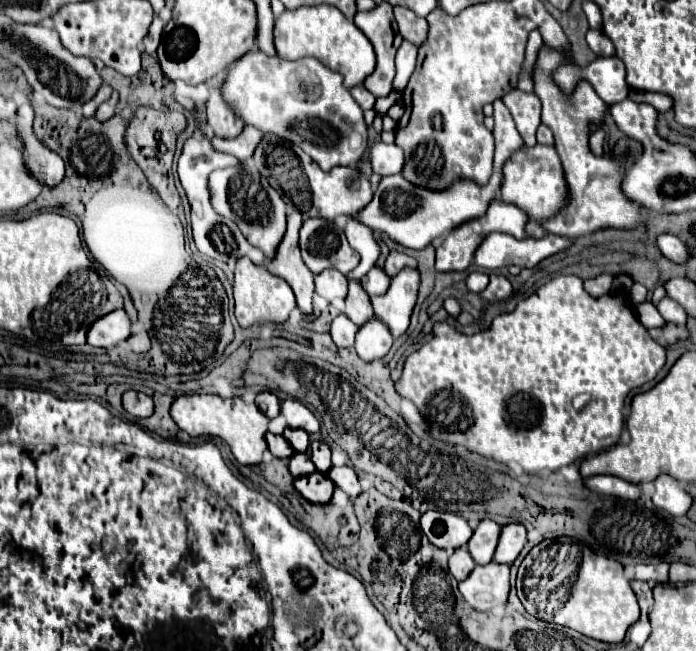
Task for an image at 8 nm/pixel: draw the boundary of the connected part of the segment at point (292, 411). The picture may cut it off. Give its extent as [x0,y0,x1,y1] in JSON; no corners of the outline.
[281,399,321,435]

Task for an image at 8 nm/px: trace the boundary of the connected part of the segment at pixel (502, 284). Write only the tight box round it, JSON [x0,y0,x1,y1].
[481,273,513,301]

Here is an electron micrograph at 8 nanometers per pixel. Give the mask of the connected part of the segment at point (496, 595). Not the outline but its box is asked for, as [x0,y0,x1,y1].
[459,563,509,611]

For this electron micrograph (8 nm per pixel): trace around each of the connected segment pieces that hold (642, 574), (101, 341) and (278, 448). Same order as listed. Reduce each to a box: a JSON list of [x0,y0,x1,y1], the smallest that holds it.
[[635,563,669,583],[87,309,131,349],[265,433,295,459]]

